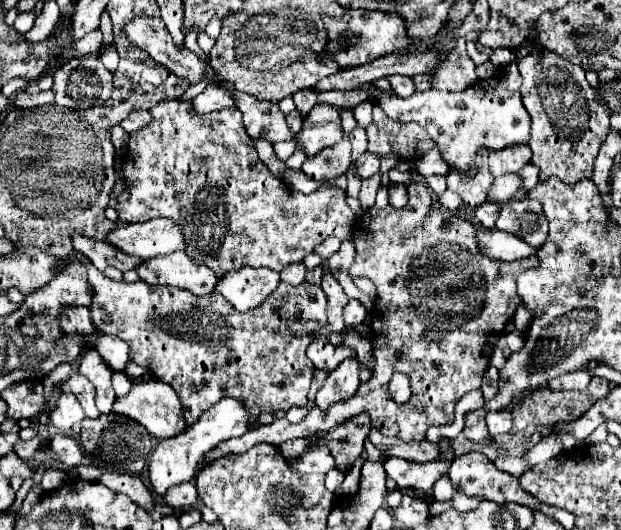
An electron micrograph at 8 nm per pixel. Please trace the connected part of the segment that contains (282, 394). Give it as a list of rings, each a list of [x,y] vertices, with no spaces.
[[[83,254],[71,258],[71,262],[83,262],[89,268],[89,284],[95,288],[93,304],[91,304],[91,318],[99,332],[117,334],[117,338],[125,340],[131,346],[131,360],[147,370],[151,370],[161,382],[169,384],[183,402],[185,422],[191,426],[197,418],[215,402],[225,396],[245,400],[245,406],[251,414],[249,430],[257,428],[255,418],[261,412],[271,410],[289,410],[293,406],[305,408],[307,406],[307,392],[309,382],[313,378],[313,364],[309,362],[305,350],[313,338],[313,330],[321,330],[325,326],[327,310],[325,310],[325,292],[319,286],[299,284],[289,286],[281,282],[277,290],[263,302],[263,306],[249,310],[245,314],[237,314],[235,310],[225,316],[227,336],[221,338],[221,296],[207,294],[207,296],[193,296],[181,288],[161,288],[149,286],[147,282],[139,280],[137,284],[127,282],[113,282],[105,278]]]

